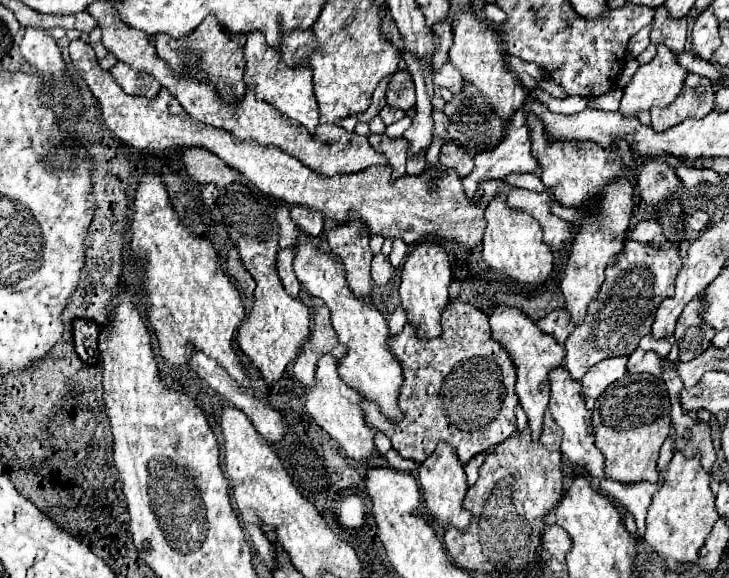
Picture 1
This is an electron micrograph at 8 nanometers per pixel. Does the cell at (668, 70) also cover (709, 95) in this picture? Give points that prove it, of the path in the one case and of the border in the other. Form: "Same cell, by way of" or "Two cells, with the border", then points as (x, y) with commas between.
Two cells, with the border (650, 112), (654, 107), (666, 108), (669, 104), (673, 103), (673, 100), (681, 93), (683, 82), (688, 73)

